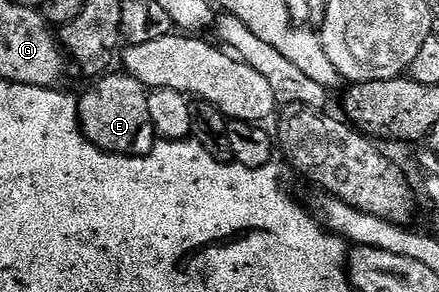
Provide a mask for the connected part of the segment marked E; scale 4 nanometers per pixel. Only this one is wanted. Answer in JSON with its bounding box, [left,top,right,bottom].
[79,73,157,155]

